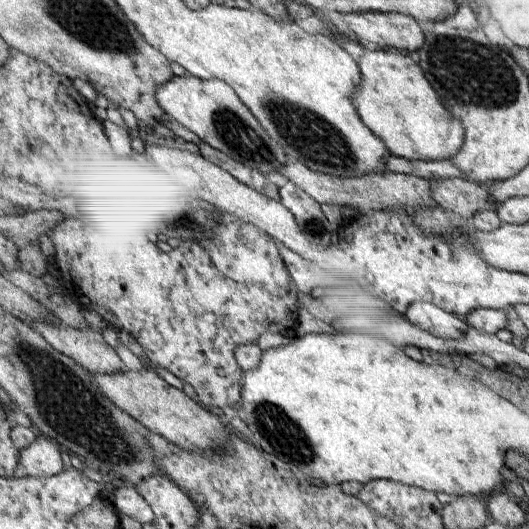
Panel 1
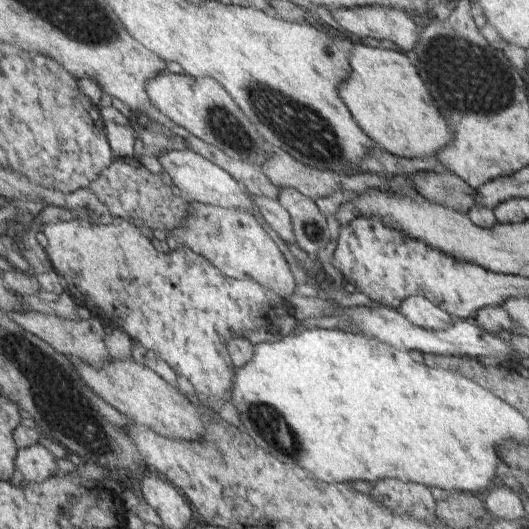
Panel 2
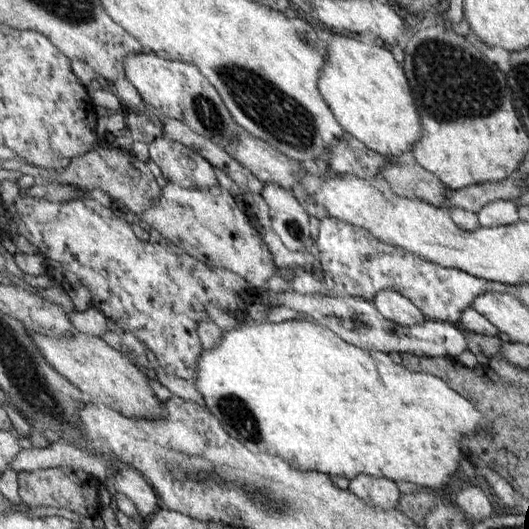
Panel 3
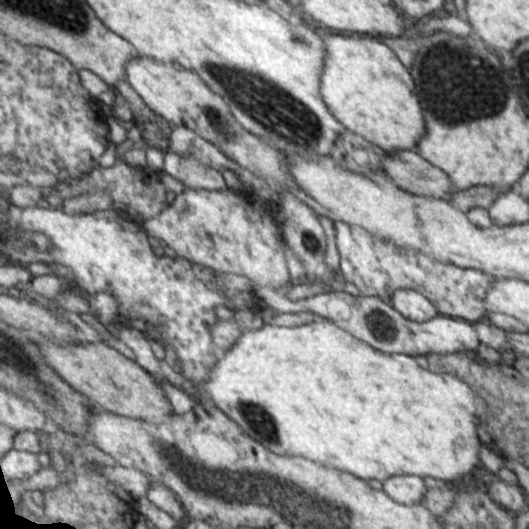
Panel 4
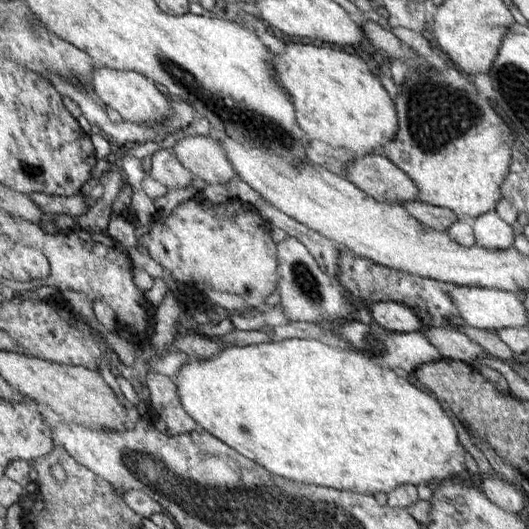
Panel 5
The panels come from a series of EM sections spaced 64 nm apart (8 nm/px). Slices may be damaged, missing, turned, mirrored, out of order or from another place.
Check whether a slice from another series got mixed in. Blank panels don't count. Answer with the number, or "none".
none

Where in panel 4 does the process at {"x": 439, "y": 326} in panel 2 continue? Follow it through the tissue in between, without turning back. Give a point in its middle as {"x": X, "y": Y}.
{"x": 414, "y": 307}

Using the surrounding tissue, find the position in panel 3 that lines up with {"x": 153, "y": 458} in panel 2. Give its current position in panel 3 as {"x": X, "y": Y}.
{"x": 125, "y": 445}

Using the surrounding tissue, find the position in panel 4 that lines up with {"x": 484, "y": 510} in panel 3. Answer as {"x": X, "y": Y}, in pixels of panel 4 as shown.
{"x": 515, "y": 506}

